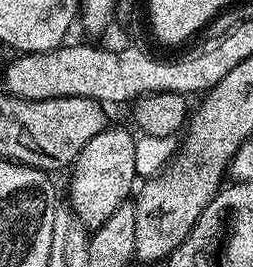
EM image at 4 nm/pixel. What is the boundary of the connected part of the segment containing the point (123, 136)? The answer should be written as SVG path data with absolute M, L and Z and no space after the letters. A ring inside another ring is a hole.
M111 124L97 136L93 136L75 157L69 170L69 205L88 231L94 232L98 226L105 224L105 220L109 220L109 216L113 216L113 212L117 212L117 208L121 208L121 204L132 197L137 186L135 140L136 135L130 134L125 127Z

